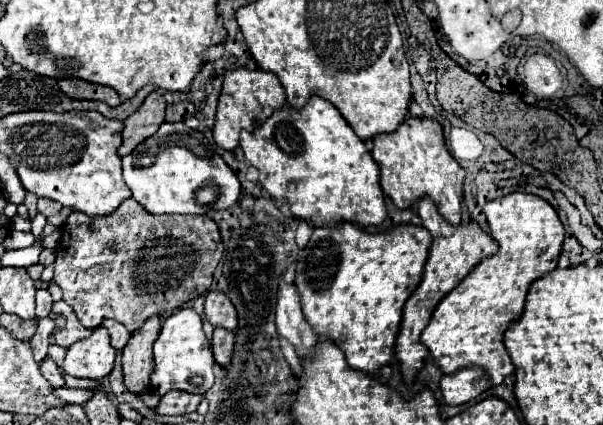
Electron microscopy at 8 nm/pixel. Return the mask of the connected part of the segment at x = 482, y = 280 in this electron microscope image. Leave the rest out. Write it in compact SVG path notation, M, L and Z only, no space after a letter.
M513 192L509 196L503 196L503 198L497 198L497 200L491 200L489 204L485 204L483 212L487 216L489 232L499 244L499 250L497 250L497 254L487 256L483 262L479 262L465 276L465 280L461 280L461 284L455 286L435 306L431 322L421 334L421 344L425 344L433 362L443 370L443 374L453 374L461 368L477 366L477 368L485 370L491 386L497 386L503 382L505 376L509 376L513 372L511 358L503 346L503 332L507 330L507 326L513 320L519 318L519 314L523 310L525 294L527 294L527 288L531 286L531 282L557 268L557 260L561 254L561 244L563 244L565 232L563 232L563 224L559 222L553 206L533 194Z

